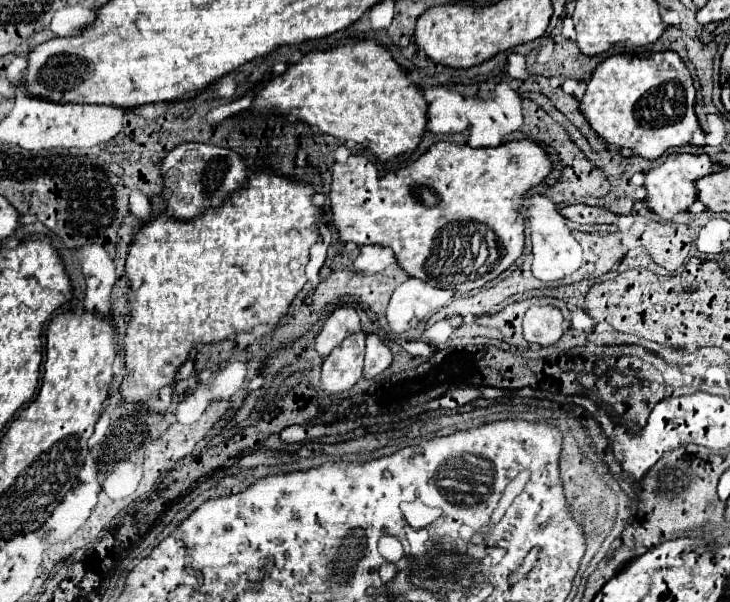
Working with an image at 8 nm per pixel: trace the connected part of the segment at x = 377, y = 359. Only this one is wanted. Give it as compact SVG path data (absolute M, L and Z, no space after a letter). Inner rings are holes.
M369 335L367 337L367 349L365 349L365 367L363 367L363 377L373 379L381 375L389 365L391 365L391 351L389 347L377 337Z

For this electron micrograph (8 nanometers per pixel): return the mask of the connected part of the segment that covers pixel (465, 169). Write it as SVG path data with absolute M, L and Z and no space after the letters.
M529 139L481 149L435 143L417 161L389 173L379 171L367 157L351 155L349 163L333 165L329 193L333 223L341 241L391 247L411 277L463 295L499 277L521 255L525 243L519 223L521 197L549 171L547 153Z

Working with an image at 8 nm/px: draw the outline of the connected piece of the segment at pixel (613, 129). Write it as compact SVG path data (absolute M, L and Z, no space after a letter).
M675 51L647 57L611 55L593 71L579 109L599 137L617 147L629 147L645 159L657 159L669 147L687 145L699 129L693 79Z

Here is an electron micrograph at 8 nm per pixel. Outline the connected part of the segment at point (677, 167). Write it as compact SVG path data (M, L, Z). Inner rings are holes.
M671 153L667 155L667 161L663 161L659 167L645 173L645 189L647 197L645 203L651 211L655 211L661 219L673 219L677 213L687 211L697 201L697 189L695 181L713 173L713 161L709 155L685 155L685 153Z

